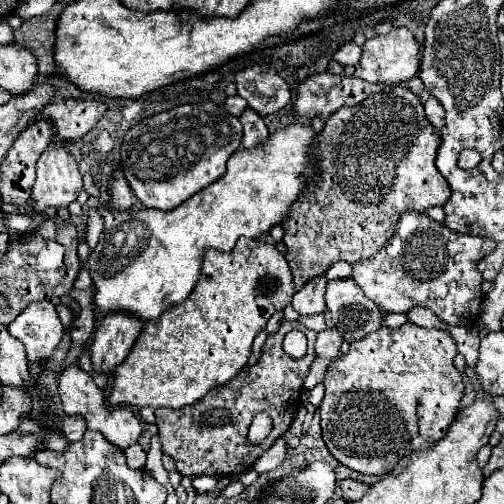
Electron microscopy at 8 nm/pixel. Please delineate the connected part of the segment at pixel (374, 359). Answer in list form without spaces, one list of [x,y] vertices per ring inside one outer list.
[[[405,322],[401,328],[381,328],[381,330],[375,330],[373,334],[365,336],[363,340],[357,340],[357,342],[351,342],[351,348],[347,354],[343,354],[341,358],[337,358],[329,368],[327,368],[327,374],[325,374],[325,398],[319,406],[319,414],[321,414],[321,428],[323,428],[323,440],[329,448],[329,452],[341,462],[345,464],[347,468],[355,470],[355,472],[361,472],[361,474],[387,474],[395,468],[395,464],[405,458],[407,454],[415,452],[415,450],[425,450],[425,448],[431,448],[437,440],[441,440],[441,436],[445,436],[445,432],[449,430],[451,422],[455,420],[455,414],[459,410],[459,400],[463,398],[463,382],[461,382],[461,374],[457,372],[455,364],[453,364],[453,358],[457,356],[457,346],[455,346],[455,340],[451,338],[451,334],[447,330],[427,330],[427,328],[421,328],[421,326],[415,326],[411,322]]]

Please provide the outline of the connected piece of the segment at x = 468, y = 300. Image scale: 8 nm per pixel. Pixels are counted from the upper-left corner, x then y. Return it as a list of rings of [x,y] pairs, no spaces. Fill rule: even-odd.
[[[407,210],[397,222],[395,234],[387,244],[369,260],[359,260],[353,264],[353,280],[361,286],[367,298],[371,298],[379,308],[387,312],[407,312],[413,306],[425,306],[433,310],[449,326],[473,326],[481,312],[481,274],[477,272],[477,258],[493,250],[491,240],[481,240],[477,236],[461,236],[449,230],[445,224],[435,222],[425,212]]]

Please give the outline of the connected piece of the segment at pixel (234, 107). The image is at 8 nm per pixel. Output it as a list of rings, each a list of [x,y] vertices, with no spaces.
[[[229,96],[227,100],[225,100],[225,108],[227,108],[227,112],[229,114],[233,114],[233,116],[239,116],[243,110],[245,110],[245,100],[241,100],[241,96]]]

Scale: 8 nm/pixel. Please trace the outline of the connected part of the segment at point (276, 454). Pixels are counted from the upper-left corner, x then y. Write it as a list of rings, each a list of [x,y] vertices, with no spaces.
[[[277,438],[275,444],[261,456],[257,458],[257,462],[253,464],[253,470],[257,474],[263,474],[263,472],[271,472],[275,468],[279,468],[285,460],[285,454],[287,454],[287,444],[283,438]]]

